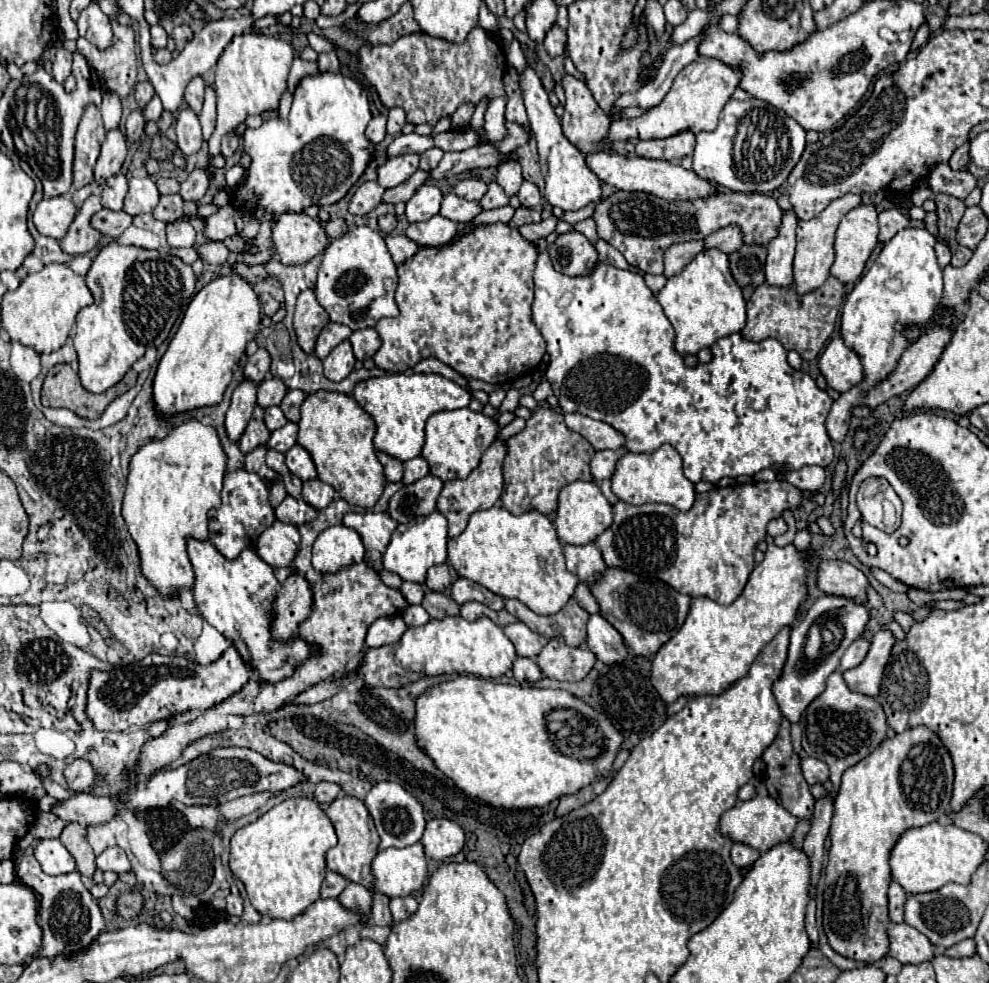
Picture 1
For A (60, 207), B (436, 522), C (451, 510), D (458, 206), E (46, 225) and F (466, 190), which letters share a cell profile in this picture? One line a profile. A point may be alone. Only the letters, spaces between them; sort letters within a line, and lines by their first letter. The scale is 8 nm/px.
A E
B
C
D
F

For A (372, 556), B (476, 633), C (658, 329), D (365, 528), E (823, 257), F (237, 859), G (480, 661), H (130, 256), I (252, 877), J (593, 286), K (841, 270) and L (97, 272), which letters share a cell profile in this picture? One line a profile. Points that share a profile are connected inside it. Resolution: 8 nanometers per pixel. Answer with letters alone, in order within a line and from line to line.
A D
B G
C J
E
F I
H L
K

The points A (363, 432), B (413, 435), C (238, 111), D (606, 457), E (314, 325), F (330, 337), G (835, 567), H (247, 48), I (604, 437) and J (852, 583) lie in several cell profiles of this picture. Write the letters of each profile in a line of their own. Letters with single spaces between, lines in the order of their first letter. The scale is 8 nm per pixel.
A
B
C H
D
E
F
G J
I

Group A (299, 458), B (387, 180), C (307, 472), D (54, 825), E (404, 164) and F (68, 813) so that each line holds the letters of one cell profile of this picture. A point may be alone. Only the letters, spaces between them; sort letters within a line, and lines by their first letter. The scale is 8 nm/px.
A C
B E
D
F

